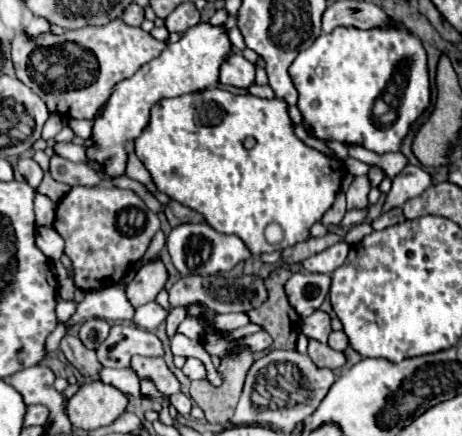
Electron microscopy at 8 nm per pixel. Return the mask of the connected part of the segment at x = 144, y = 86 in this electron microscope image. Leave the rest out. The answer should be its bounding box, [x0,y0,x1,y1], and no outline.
[88,21,232,177]

